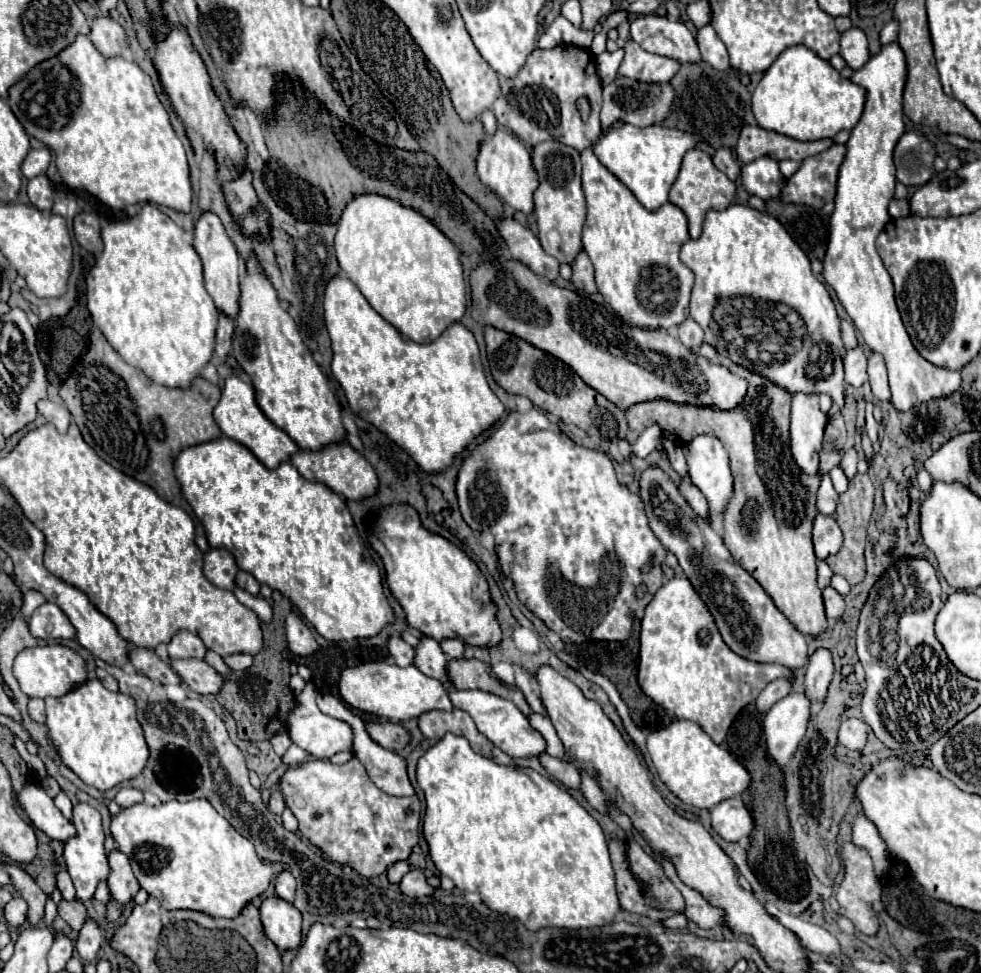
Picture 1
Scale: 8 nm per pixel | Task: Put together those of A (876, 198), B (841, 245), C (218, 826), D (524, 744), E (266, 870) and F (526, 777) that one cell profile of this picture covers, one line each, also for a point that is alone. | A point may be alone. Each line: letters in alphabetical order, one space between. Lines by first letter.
A B
C E
D
F

